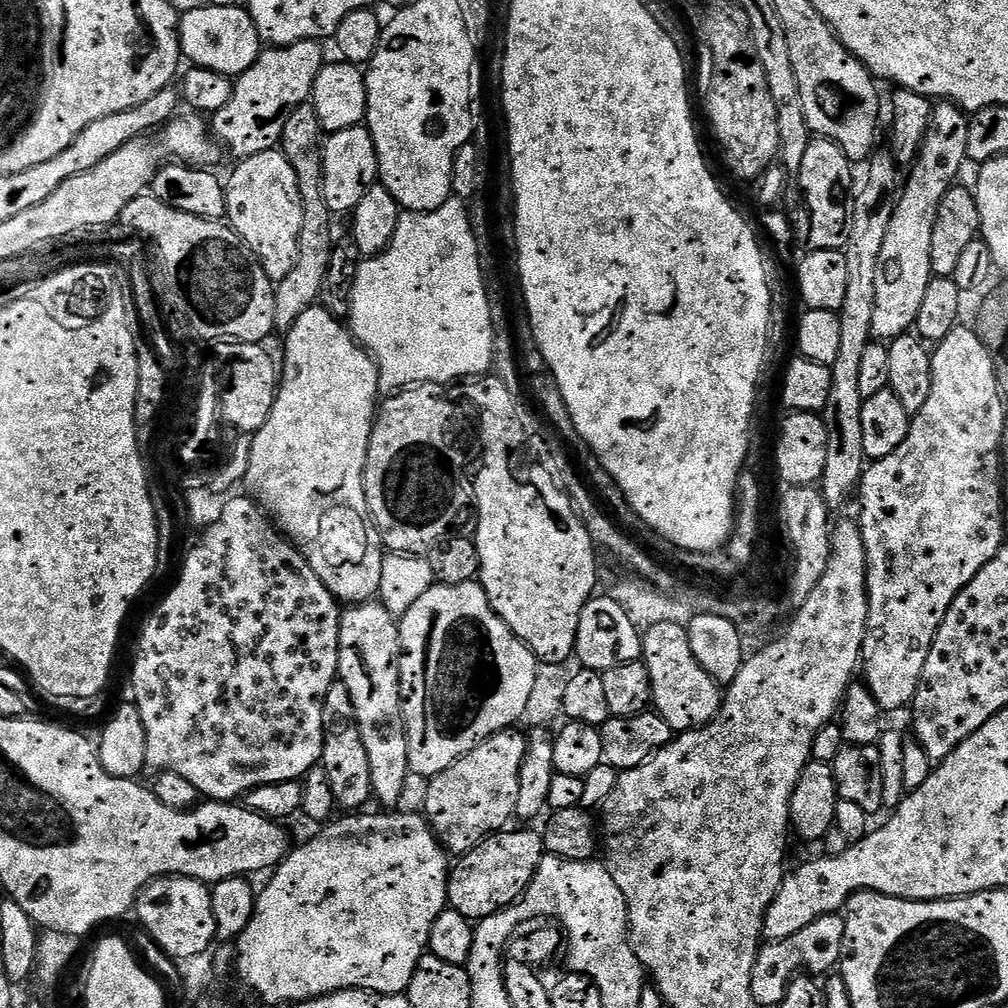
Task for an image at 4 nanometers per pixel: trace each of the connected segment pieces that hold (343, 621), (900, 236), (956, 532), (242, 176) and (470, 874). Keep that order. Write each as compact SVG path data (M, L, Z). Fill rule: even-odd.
M365 602L362 604L354 604L343 609L340 618L340 657L338 658L339 683L346 686L346 690L350 690L350 702L354 702L354 714L358 718L358 726L362 730L362 743L366 746L366 758L370 758L370 778L372 779L372 790L375 799L381 800L381 805L396 806L400 799L404 796L404 787L410 781L410 773L408 771L408 730L404 726L404 714L402 711L402 701L400 698L400 625L397 617L386 608L384 604L379 602Z
M940 102L933 107L928 133L920 148L920 156L903 181L902 191L896 201L894 218L890 218L890 230L886 230L886 238L882 241L882 254L878 254L878 274L874 278L874 326L872 327L873 337L877 341L891 342L896 337L905 335L918 318L922 297L926 295L926 286L930 286L934 278L930 266L930 242L934 239L934 222L938 218L938 206L945 194L957 183L956 175L968 160L966 150L968 121L969 117L964 109L956 107L951 102Z
M957 326L946 334L946 338L935 345L932 357L932 385L930 396L919 413L912 416L912 425L898 450L881 460L873 460L865 467L858 485L860 494L860 516L858 523L862 530L862 538L868 555L868 625L864 635L864 651L862 653L862 676L867 688L883 708L885 713L896 712L899 708L907 709L911 705L922 678L922 670L926 666L926 658L930 654L930 646L946 618L946 610L954 602L954 598L970 583L974 574L986 566L1005 547L1004 540L1004 504L1000 501L1000 443L1004 440L1004 404L1005 397L1000 395L1000 384L997 380L998 364L992 361L993 353L976 336L971 327Z
M271 148L262 154L254 154L250 158L239 161L235 165L232 177L226 180L224 193L226 194L227 223L240 235L242 242L254 250L260 260L262 270L274 282L279 282L294 270L294 262L298 262L298 242L302 238L302 194L298 190L298 174L294 174L294 166L284 157L284 153Z
M501 830L496 832L492 836L488 836L486 839L483 840L482 843L476 846L474 850L467 853L463 853L459 857L460 862L457 865L455 863L451 867L451 870L449 871L449 875L448 875L447 894L448 894L449 907L453 911L462 914L463 917L467 918L470 921L479 922L489 917L490 914L498 913L502 911L504 908L508 908L509 905L516 903L516 901L519 900L521 896L524 895L525 890L528 889L530 882L533 880L534 874L538 870L538 866L541 865L541 862L545 858L546 851L544 849L544 840L543 840L543 835L539 831L536 832L532 830L516 830L514 832L512 831L513 830Z

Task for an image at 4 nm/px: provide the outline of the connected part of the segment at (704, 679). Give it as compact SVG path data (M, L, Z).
M673 621L658 622L643 633L642 662L650 670L652 708L672 728L673 733L689 732L716 719L722 703L722 688L698 666L694 650L690 650L687 627Z

